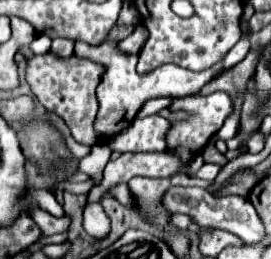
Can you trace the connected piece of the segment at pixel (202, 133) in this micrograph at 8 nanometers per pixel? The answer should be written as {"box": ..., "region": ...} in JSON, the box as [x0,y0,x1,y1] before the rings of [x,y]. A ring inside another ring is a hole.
{"box":[167,92,233,153],"region":[[[213,92],[209,96],[177,98],[171,110],[187,110],[193,114],[185,122],[172,123],[167,134],[167,150],[175,153],[175,147],[183,146],[184,140],[198,140],[189,143],[194,145],[189,147],[204,147],[233,112],[233,101],[227,92]]]}

